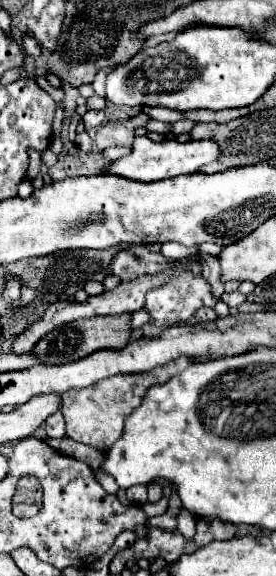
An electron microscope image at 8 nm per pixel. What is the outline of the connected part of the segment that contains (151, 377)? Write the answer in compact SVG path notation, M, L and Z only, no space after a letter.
M181 357L169 365L163 365L163 367L155 367L153 371L147 371L147 373L127 373L127 375L115 375L115 377L109 377L109 379L103 379L87 389L71 389L67 393L61 395L61 407L59 411L63 413L65 417L65 423L67 423L67 437L79 441L79 443L85 443L85 445L91 445L99 451L109 451L111 445L121 437L121 431L123 431L123 421L125 417L141 405L147 389L151 385L157 385L157 383L165 383L169 377L181 373L187 365L191 365L193 361Z

